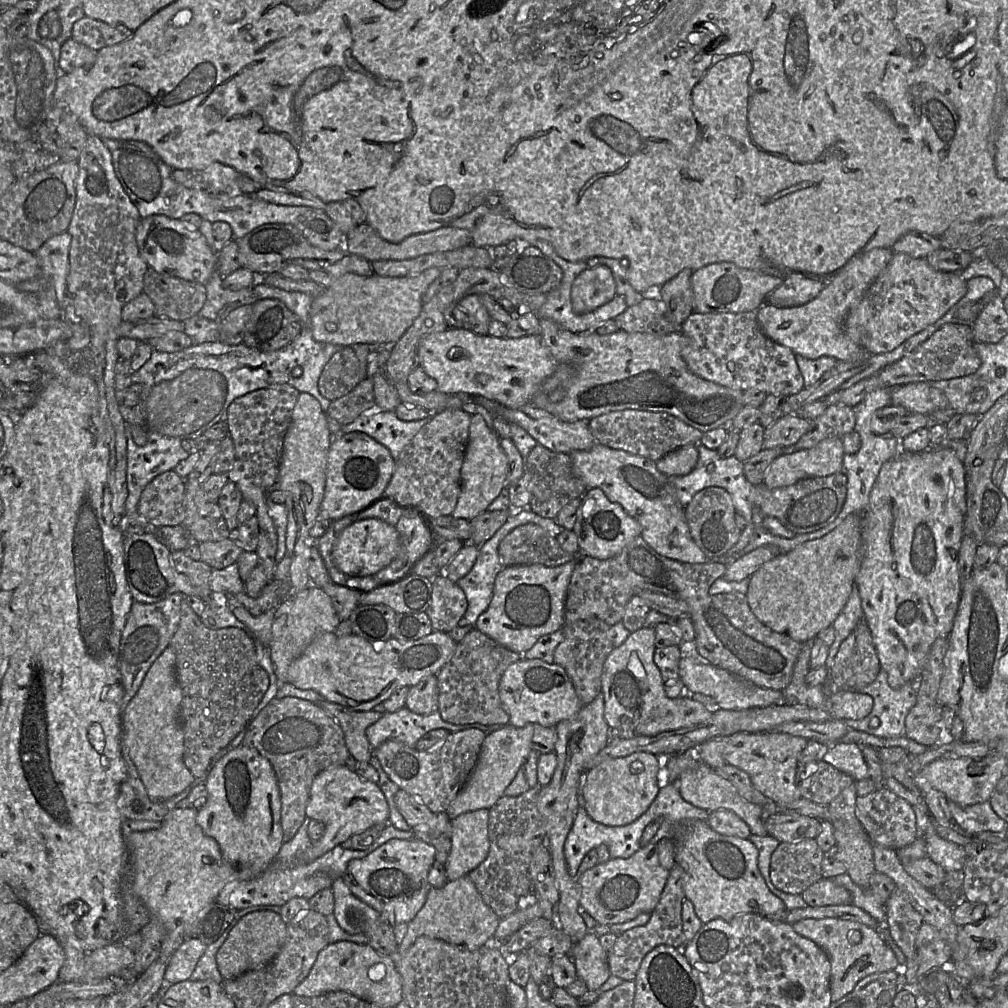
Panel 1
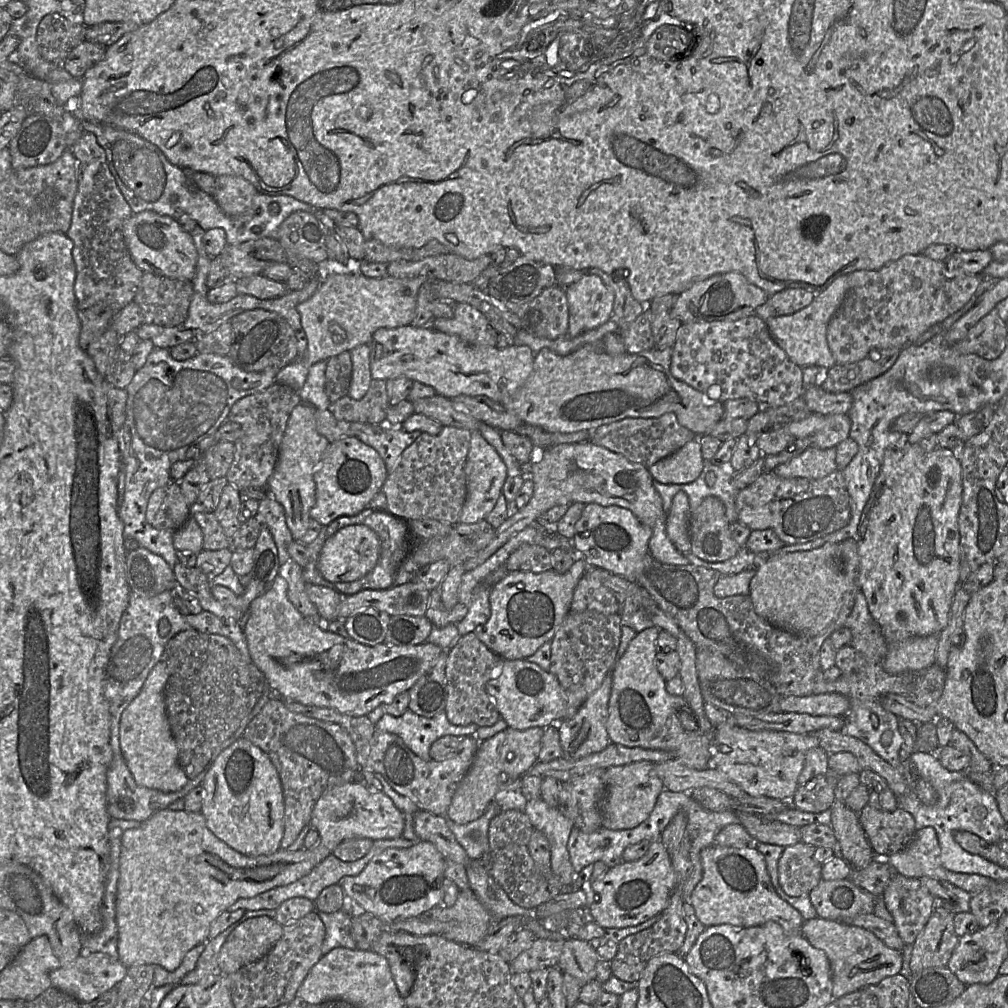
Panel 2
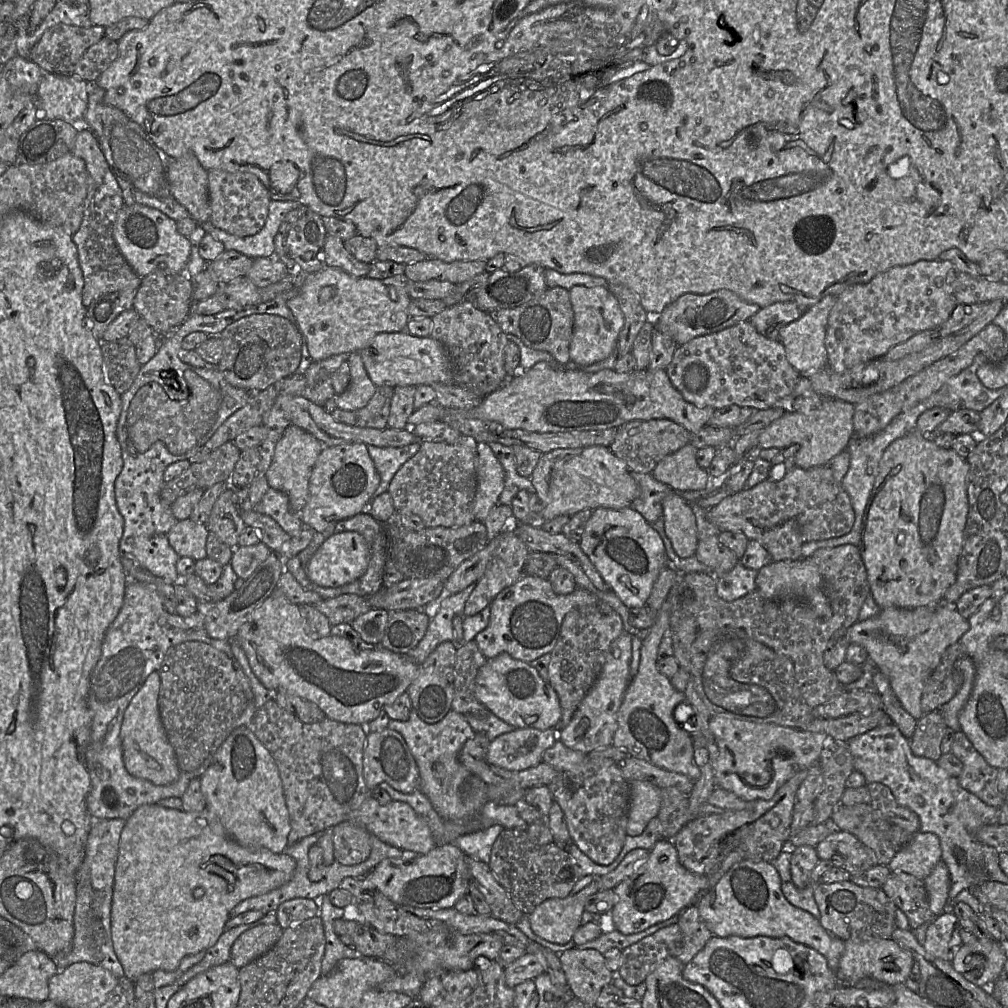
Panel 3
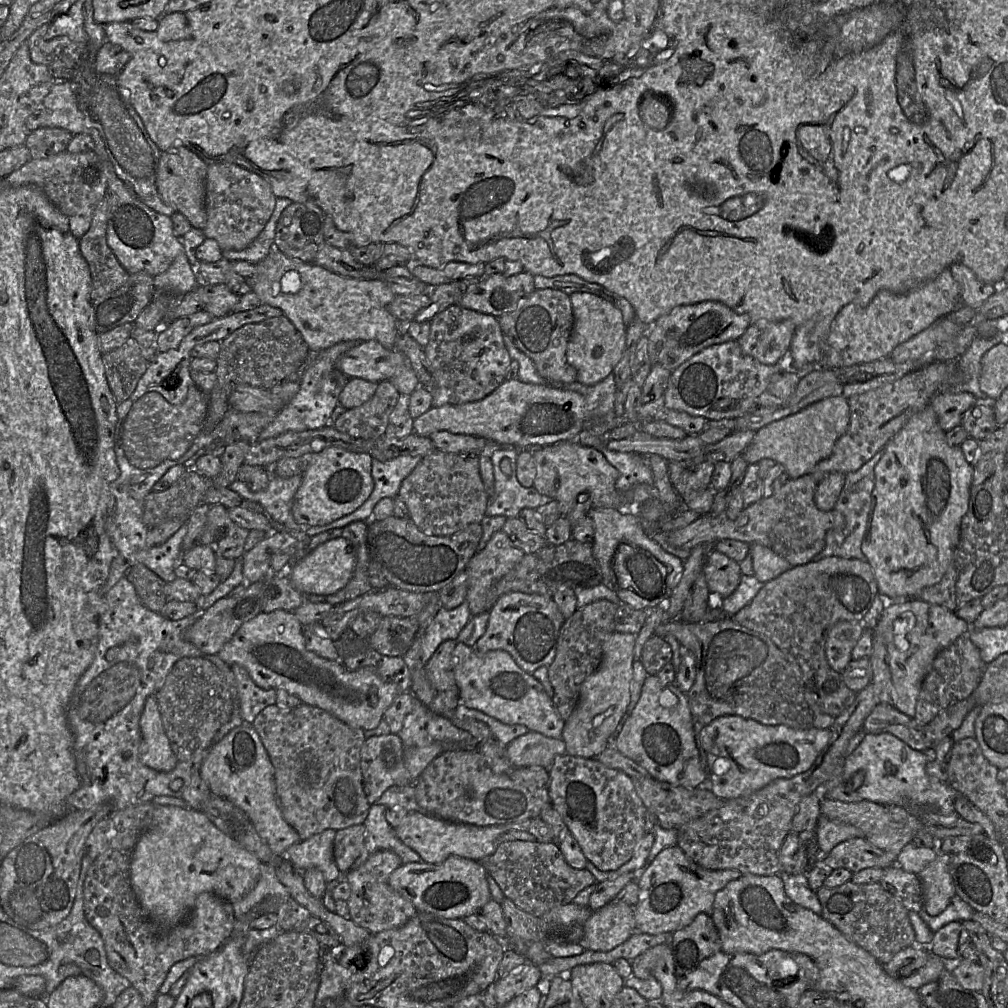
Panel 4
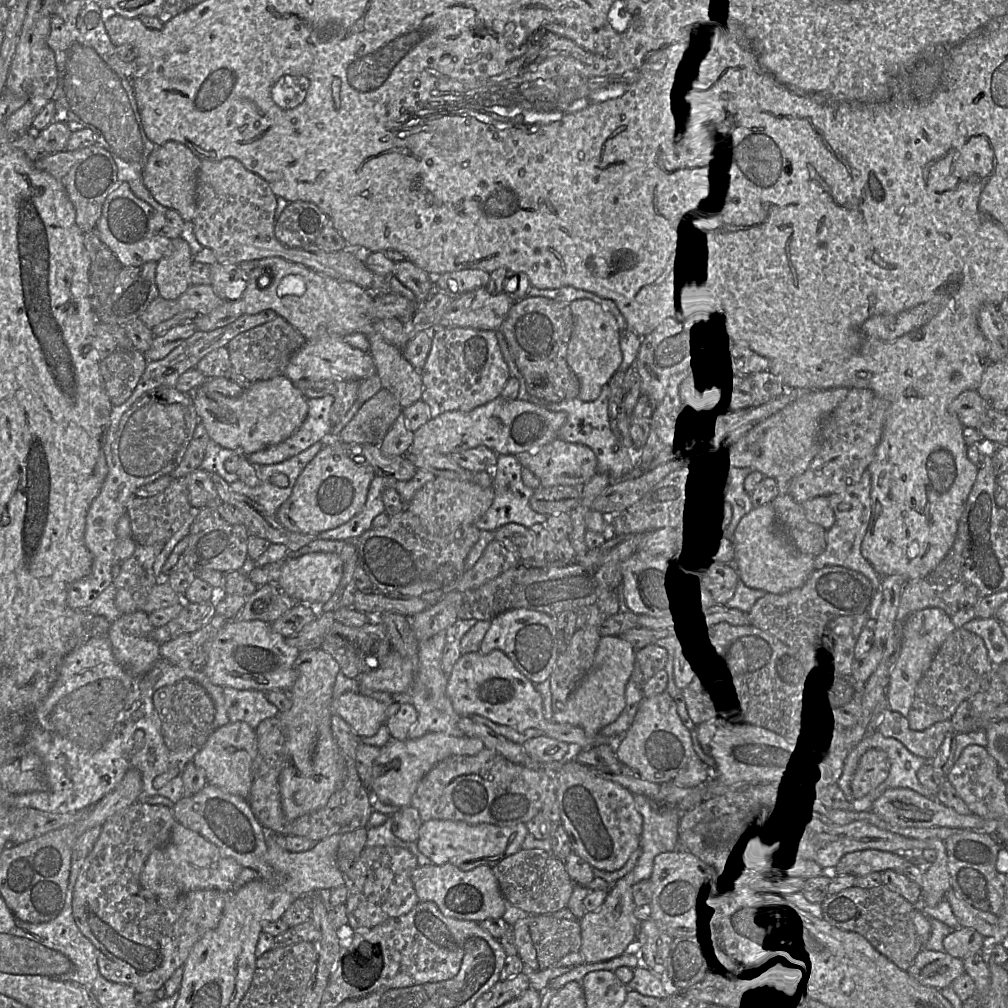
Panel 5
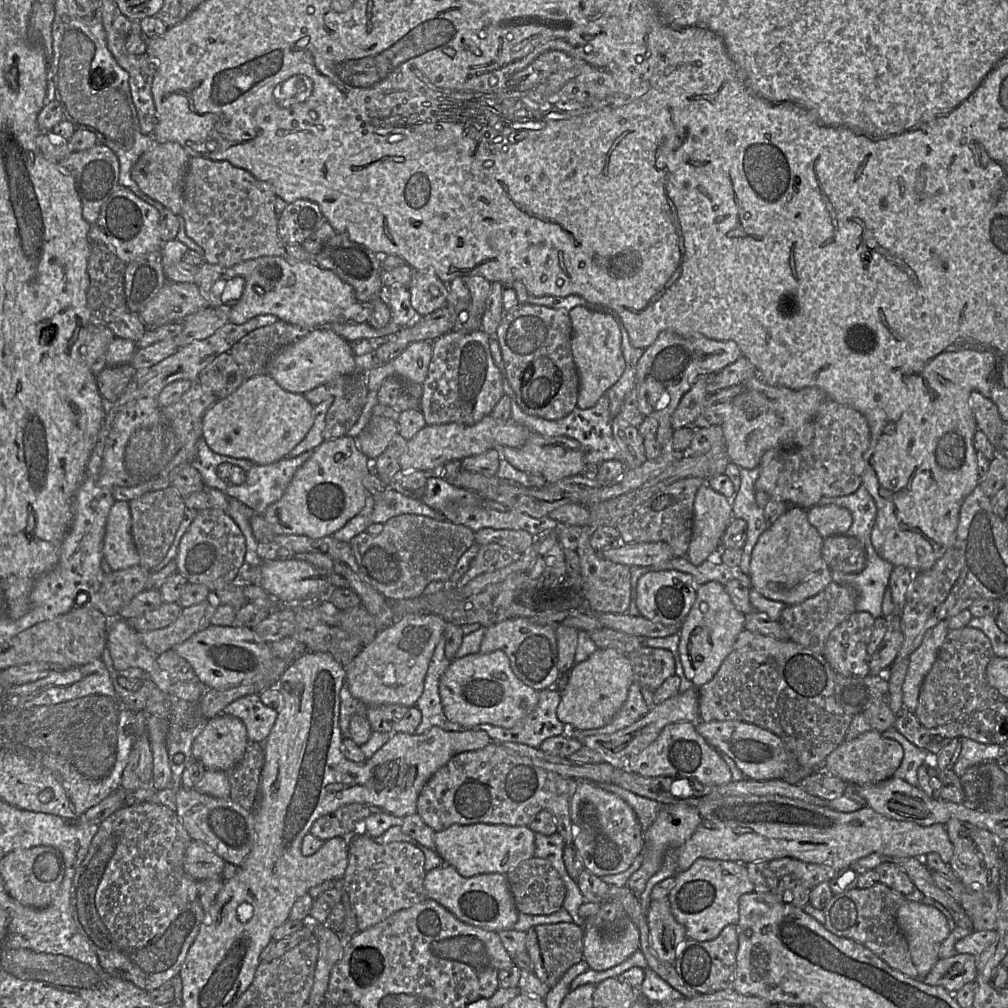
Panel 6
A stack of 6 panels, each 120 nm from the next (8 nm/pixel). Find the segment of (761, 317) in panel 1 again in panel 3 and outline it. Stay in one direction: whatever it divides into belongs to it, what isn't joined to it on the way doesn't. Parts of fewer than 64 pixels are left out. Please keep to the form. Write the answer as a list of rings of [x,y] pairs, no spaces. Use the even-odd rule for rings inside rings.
[[[833,295],[825,296],[818,303],[806,309],[799,319],[782,327],[779,331],[778,341],[784,346],[787,361],[800,375],[807,375],[828,366],[825,336],[828,317],[836,299],[837,297]]]

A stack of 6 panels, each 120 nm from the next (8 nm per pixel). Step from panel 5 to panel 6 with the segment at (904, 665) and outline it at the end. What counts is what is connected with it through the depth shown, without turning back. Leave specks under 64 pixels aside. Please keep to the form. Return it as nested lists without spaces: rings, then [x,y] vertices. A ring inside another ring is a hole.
[[[947,620],[940,621],[926,631],[920,646],[909,656],[908,669],[902,687],[903,706],[909,713],[915,714],[921,686],[949,631]]]

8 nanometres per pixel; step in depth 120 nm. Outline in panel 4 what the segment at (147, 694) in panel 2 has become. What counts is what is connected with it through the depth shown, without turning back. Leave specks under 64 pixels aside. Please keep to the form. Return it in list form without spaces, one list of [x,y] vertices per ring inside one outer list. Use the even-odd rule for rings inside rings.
[[[156,695],[149,696],[140,717],[141,742],[139,759],[147,767],[160,772],[175,768],[177,758],[166,736]]]

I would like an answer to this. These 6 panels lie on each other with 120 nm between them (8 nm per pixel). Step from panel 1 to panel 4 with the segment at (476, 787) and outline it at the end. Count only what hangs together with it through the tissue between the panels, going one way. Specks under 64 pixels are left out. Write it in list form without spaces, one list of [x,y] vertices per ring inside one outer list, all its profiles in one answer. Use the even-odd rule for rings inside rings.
[[[528,731],[505,746],[510,762],[517,767],[541,766],[548,769],[554,758],[566,753],[562,739]]]

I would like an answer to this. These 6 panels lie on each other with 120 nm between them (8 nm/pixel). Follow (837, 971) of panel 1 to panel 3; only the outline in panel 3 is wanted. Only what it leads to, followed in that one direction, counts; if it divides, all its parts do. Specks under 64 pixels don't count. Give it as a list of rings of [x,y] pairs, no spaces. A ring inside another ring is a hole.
[[[892,939],[846,940],[836,971],[838,984],[854,985],[862,978],[873,978],[885,985],[905,984],[915,963],[913,955]]]

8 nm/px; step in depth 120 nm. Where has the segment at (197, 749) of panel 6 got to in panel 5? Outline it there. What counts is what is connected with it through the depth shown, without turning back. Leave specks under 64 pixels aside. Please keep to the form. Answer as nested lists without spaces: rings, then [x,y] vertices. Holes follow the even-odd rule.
[[[229,722],[213,730],[194,755],[193,763],[203,770],[207,783],[247,799],[252,784],[252,765],[256,755],[257,739],[254,729],[245,722]]]

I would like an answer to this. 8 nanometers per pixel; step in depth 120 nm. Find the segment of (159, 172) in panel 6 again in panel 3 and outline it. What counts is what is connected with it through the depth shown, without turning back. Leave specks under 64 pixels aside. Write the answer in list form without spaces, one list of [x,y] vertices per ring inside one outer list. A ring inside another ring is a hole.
[[[191,153],[170,160],[167,177],[172,196],[198,224],[210,220],[208,171]]]

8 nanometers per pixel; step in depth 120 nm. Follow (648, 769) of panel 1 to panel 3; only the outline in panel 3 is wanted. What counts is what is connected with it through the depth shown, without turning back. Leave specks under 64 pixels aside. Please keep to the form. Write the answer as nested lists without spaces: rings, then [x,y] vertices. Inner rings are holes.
[[[645,780],[630,782],[630,798],[626,834],[640,835],[649,821],[656,817],[661,803],[661,788]]]

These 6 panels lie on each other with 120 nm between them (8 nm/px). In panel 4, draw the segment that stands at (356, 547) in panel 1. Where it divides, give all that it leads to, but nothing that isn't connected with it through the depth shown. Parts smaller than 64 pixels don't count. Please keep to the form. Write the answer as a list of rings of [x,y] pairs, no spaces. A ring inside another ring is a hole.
[[[338,537],[321,544],[284,574],[289,577],[292,586],[304,594],[331,595],[349,582],[356,565],[356,554],[350,542]]]

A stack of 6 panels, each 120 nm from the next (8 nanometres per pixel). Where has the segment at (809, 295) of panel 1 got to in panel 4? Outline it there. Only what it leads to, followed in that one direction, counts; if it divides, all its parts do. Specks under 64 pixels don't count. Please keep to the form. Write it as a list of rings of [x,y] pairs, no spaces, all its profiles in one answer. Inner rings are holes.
[[[791,320],[751,323],[739,338],[742,352],[766,365],[785,363],[796,329]]]

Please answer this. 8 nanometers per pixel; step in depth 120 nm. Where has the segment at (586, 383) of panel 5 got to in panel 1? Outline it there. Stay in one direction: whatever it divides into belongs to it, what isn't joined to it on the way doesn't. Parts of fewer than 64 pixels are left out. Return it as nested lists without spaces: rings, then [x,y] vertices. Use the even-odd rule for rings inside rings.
[[[597,265],[582,271],[574,280],[571,302],[574,313],[592,312],[616,296],[613,273],[606,265]]]

